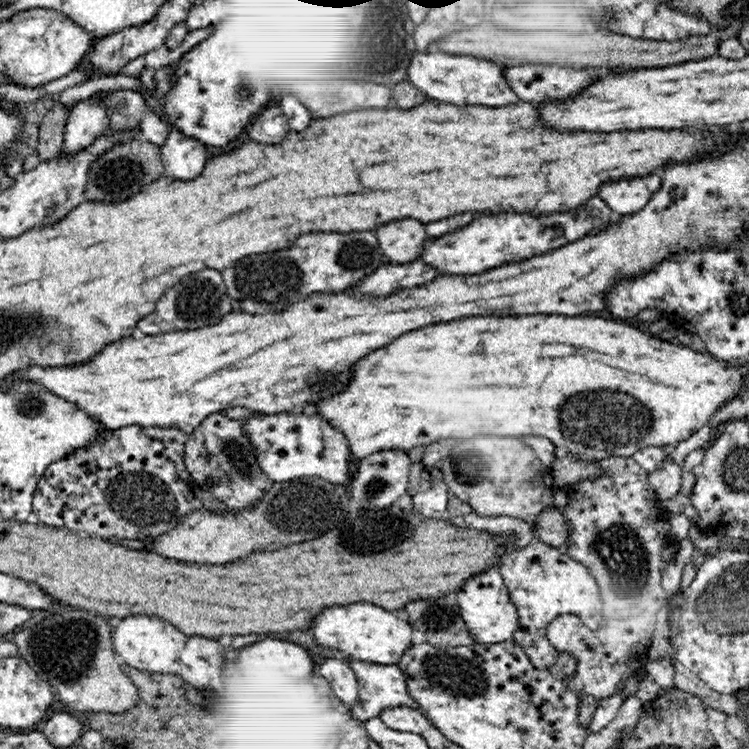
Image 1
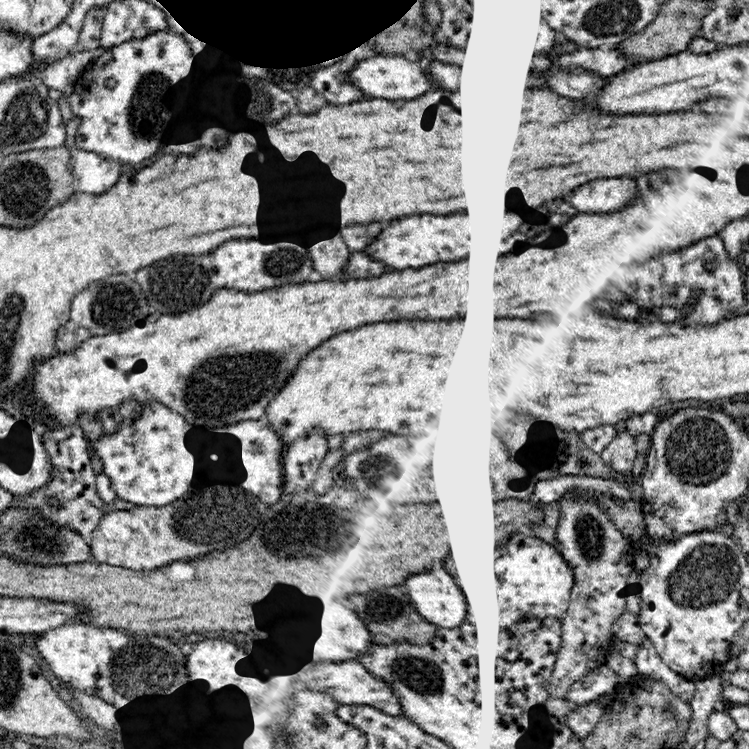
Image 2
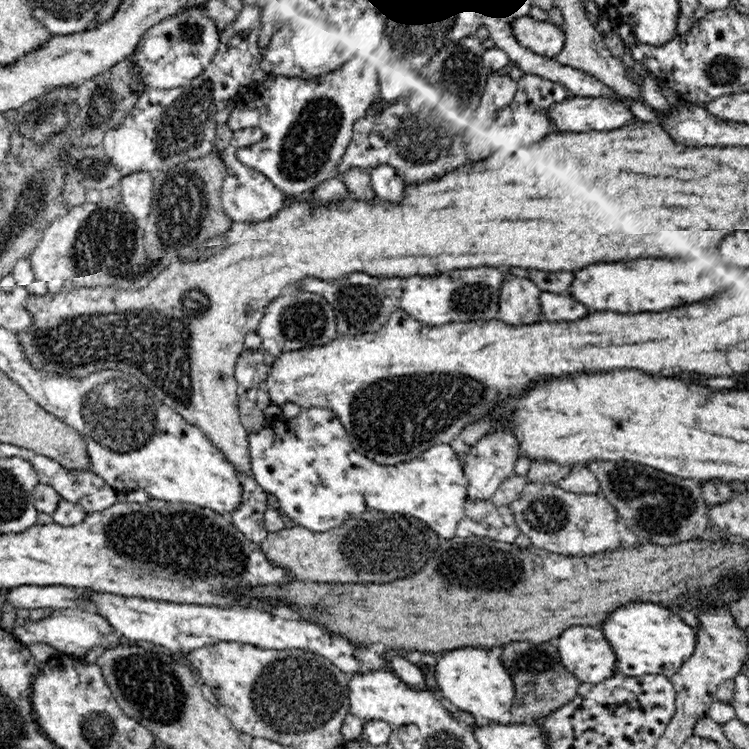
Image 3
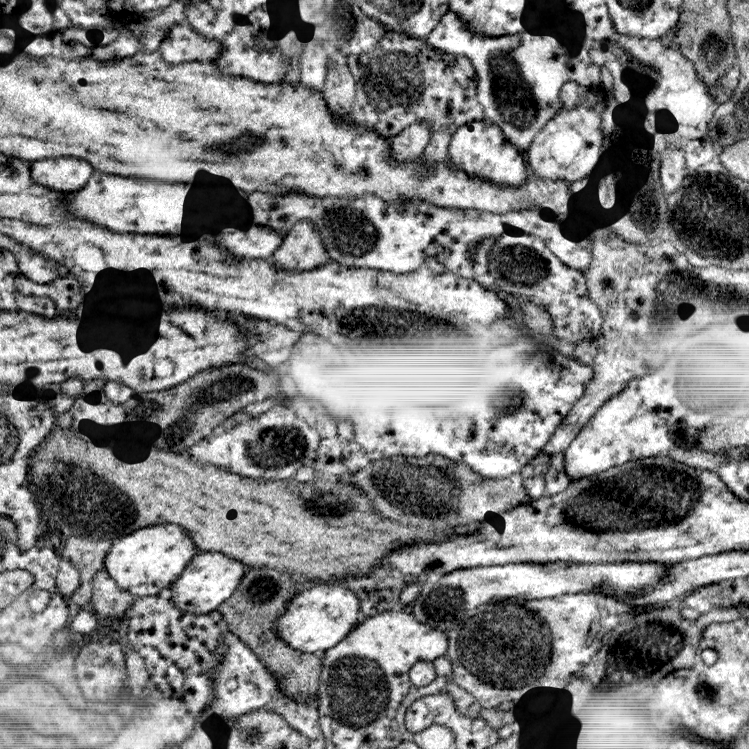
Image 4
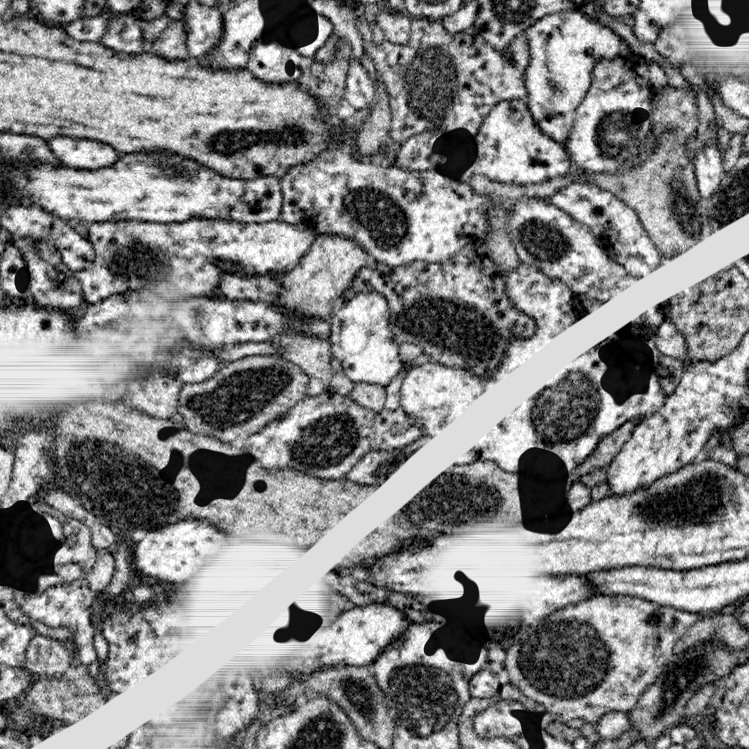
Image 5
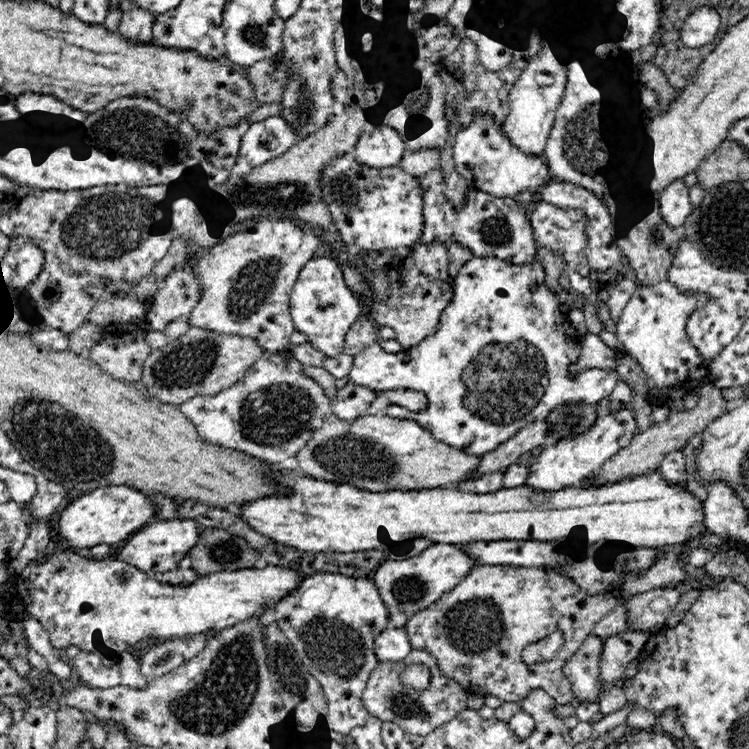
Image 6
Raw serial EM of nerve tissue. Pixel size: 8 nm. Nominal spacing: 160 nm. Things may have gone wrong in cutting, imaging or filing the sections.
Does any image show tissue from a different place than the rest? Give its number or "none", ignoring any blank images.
none

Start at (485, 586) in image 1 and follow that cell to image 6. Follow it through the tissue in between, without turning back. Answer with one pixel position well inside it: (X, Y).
(158, 547)

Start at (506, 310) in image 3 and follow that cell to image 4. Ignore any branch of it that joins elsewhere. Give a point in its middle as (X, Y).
(301, 250)

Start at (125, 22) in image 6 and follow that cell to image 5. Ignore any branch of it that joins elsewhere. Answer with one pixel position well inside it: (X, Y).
(170, 43)

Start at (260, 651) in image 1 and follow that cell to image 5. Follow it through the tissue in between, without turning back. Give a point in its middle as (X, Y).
(424, 676)

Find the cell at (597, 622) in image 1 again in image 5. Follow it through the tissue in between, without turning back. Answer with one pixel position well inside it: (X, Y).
(175, 554)

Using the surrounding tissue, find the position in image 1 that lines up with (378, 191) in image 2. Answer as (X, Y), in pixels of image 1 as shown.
(465, 190)

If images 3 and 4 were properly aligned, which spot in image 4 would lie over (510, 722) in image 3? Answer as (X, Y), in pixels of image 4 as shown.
(294, 654)

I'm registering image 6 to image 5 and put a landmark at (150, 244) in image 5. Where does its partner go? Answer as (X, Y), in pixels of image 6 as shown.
(118, 213)

